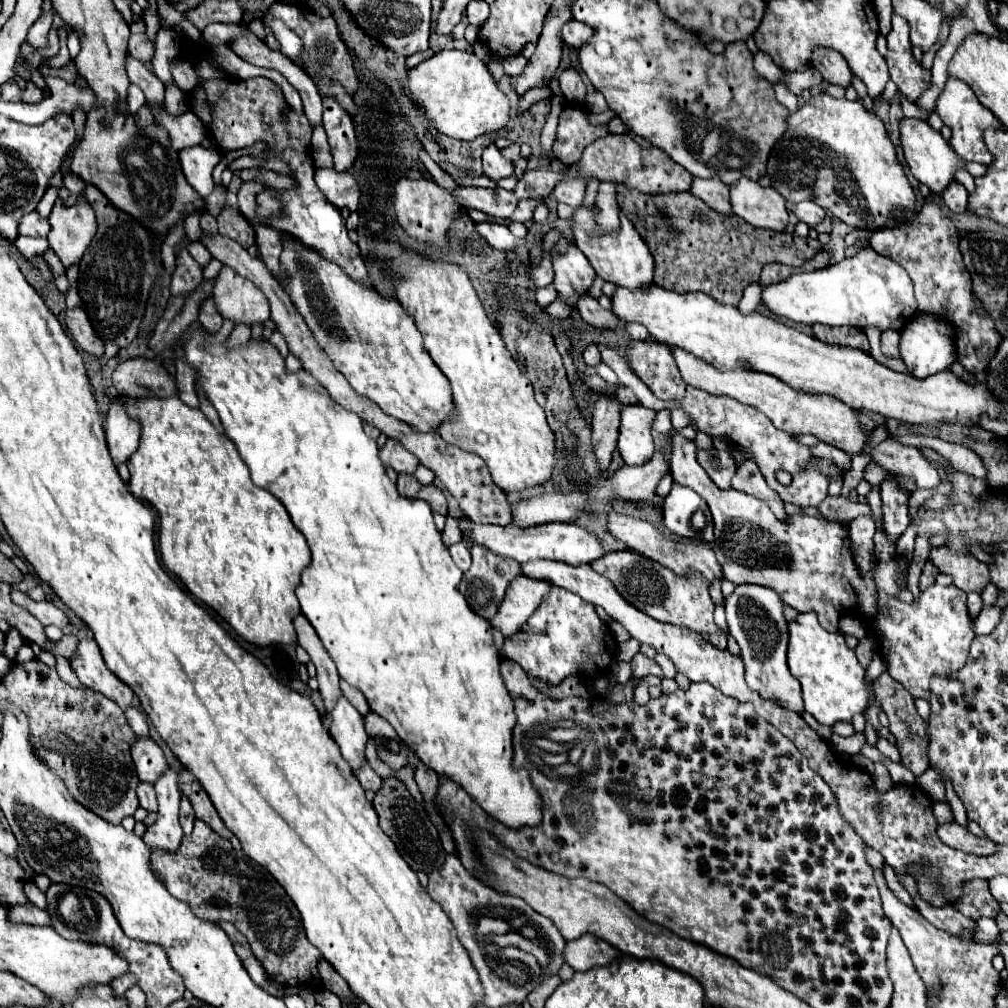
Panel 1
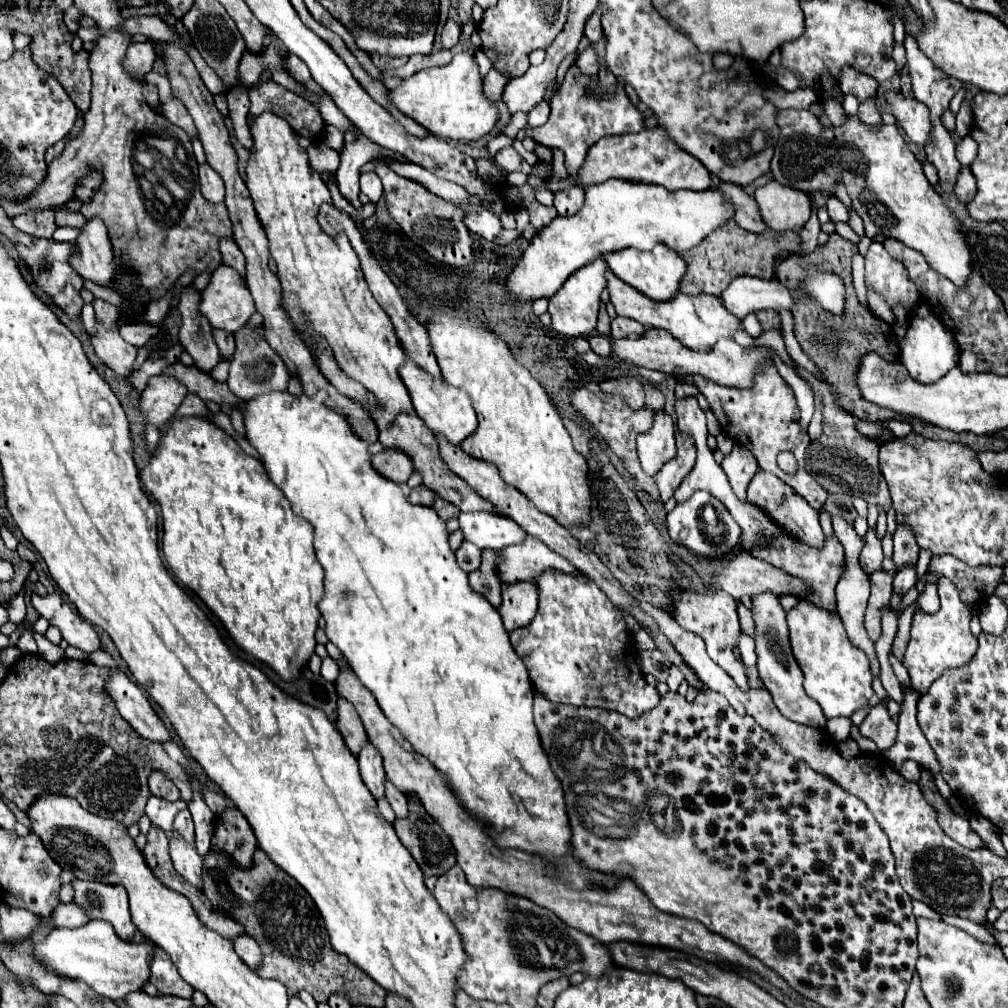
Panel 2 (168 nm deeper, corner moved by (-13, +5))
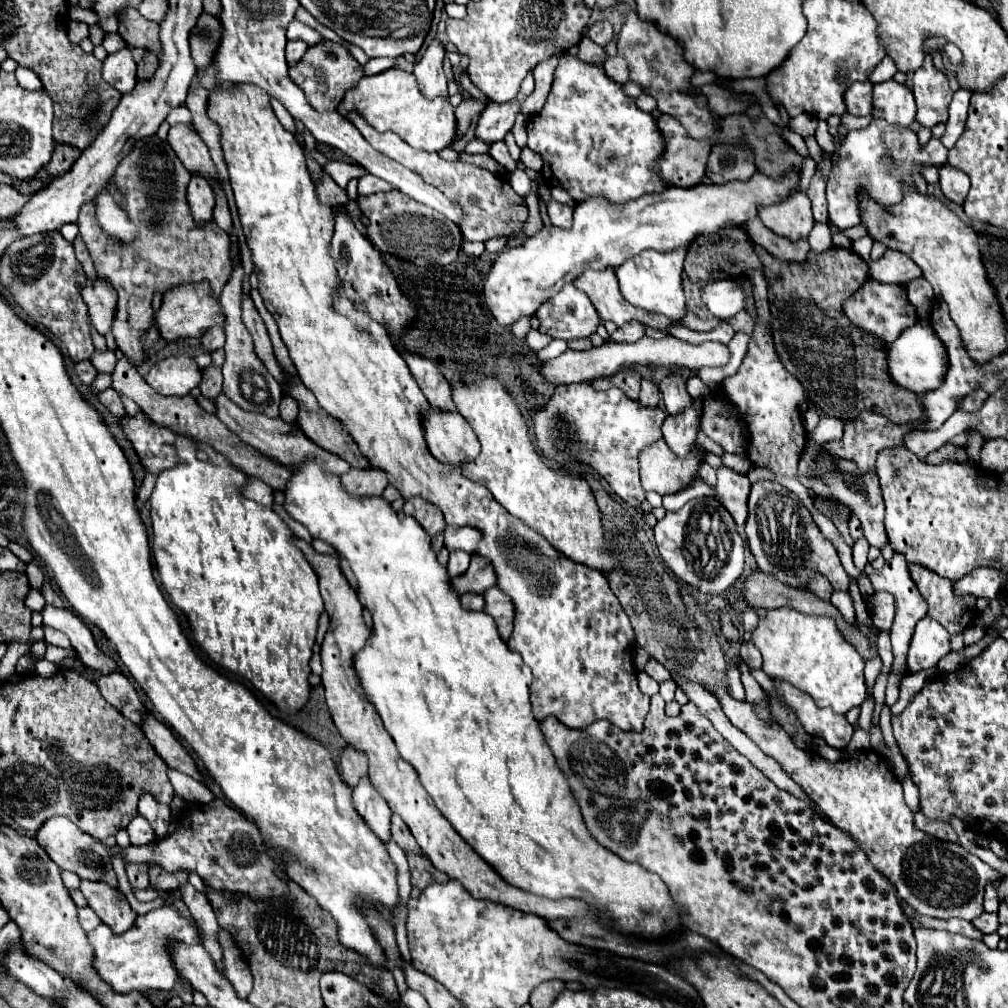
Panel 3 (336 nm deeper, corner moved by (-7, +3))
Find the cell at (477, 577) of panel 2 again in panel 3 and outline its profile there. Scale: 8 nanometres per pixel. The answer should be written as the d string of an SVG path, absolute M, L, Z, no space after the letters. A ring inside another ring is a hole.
M466 592L460 596L460 602L462 606L466 606L468 610L482 610L484 606L484 596L482 594L476 594L476 592Z

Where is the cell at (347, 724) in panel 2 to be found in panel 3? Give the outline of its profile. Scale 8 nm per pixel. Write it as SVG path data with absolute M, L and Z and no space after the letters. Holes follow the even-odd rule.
M348 744L340 754L340 770L342 770L342 778L346 780L346 784L350 784L354 788L358 784L358 778L368 774L366 754L362 750L354 748L352 744Z

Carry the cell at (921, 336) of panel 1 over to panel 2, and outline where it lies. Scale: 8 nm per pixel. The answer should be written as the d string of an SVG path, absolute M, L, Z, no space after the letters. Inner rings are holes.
M920 304L910 318L906 336L902 338L900 362L906 366L906 370L914 380L920 380L922 384L932 384L940 380L948 370L952 370L958 364L958 358L960 358L960 350L952 332L944 328L938 318L934 318L932 310L926 304Z

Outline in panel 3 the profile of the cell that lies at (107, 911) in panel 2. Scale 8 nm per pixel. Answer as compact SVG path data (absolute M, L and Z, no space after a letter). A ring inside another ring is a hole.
M80 882L80 892L84 894L88 906L98 914L98 918L110 926L114 934L124 934L134 922L136 912L130 908L124 894L106 882Z

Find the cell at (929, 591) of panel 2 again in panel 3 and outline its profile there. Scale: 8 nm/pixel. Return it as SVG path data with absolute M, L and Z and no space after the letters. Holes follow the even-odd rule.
M894 554L890 562L886 562L884 568L874 570L872 566L866 566L866 574L874 586L874 592L890 592L896 594L896 618L894 624L890 628L890 638L892 638L892 648L894 648L894 662L892 662L892 674L902 680L908 674L908 666L906 666L906 654L908 654L908 646L910 646L910 638L914 632L914 626L920 618L924 618L928 614L928 602L924 602L922 594L918 592L914 580L910 578L908 572L908 562L904 558L904 554Z

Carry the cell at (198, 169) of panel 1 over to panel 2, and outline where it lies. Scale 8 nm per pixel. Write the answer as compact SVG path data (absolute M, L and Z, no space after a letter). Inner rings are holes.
M208 164L200 166L200 192L208 202L224 202L224 182Z

